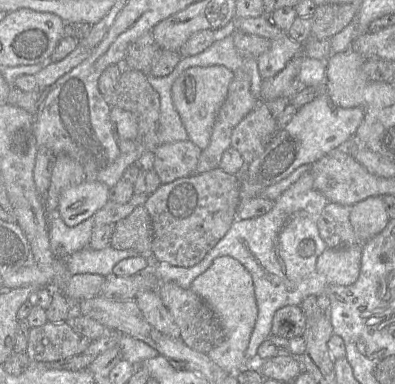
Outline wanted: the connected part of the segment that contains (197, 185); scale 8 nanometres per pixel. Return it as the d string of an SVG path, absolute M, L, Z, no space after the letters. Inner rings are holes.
M220 168L161 184L143 205L153 227L151 253L159 263L194 267L225 236L237 219L239 201L239 175L227 174Z

